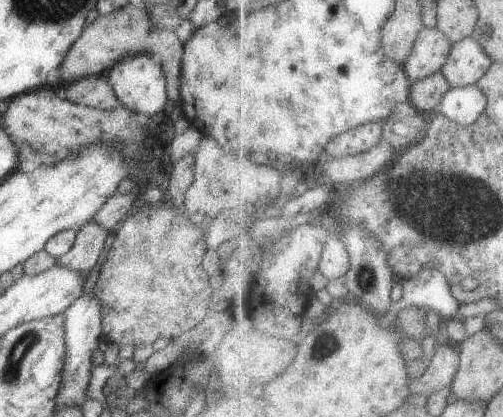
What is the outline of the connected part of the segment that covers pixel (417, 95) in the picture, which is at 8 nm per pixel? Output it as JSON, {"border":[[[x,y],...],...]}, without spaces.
{"border":[[[441,72],[424,80],[413,81],[411,103],[417,110],[439,111],[443,99],[454,85]]]}

